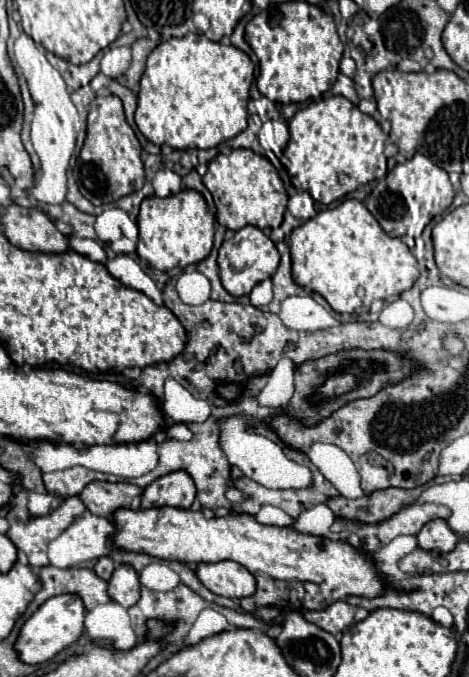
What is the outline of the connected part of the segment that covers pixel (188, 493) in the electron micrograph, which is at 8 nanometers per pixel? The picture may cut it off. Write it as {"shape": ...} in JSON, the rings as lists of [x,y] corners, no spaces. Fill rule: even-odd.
{"shape":[[[175,470],[151,482],[143,490],[141,508],[159,508],[159,506],[175,506],[175,508],[191,508],[195,500],[195,484],[193,478],[185,470]]]}

